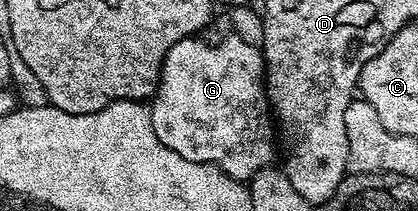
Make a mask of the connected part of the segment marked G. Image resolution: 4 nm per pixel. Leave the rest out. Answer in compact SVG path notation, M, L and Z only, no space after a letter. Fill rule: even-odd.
M234 35L216 45L206 45L201 39L186 37L165 55L163 70L159 76L159 89L149 105L153 119L153 131L165 147L189 159L193 163L216 165L234 181L250 182L257 171L268 168L275 157L277 133L273 128L273 114L267 99L263 54L258 48L245 43Z

